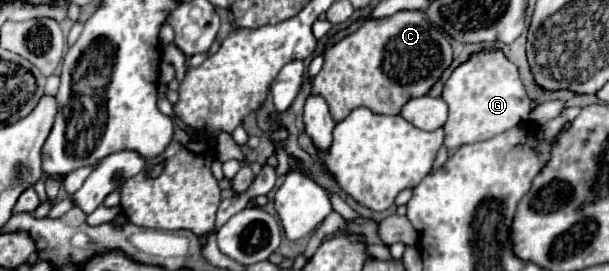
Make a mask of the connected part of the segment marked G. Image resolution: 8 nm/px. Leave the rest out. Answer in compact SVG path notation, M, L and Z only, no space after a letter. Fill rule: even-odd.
M501 51L479 53L459 65L443 87L443 101L449 105L449 119L443 127L447 149L487 141L519 125L521 121L527 121L531 111L531 99L527 97L517 65L511 63Z

